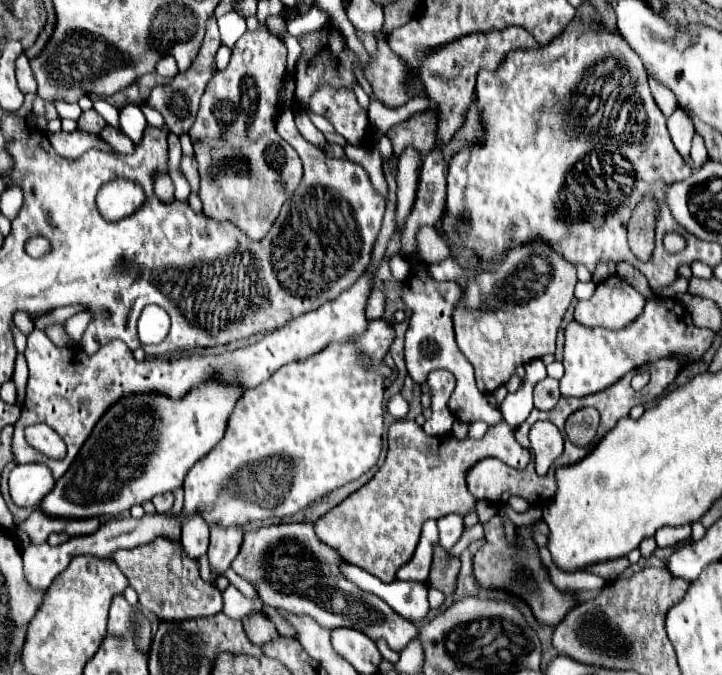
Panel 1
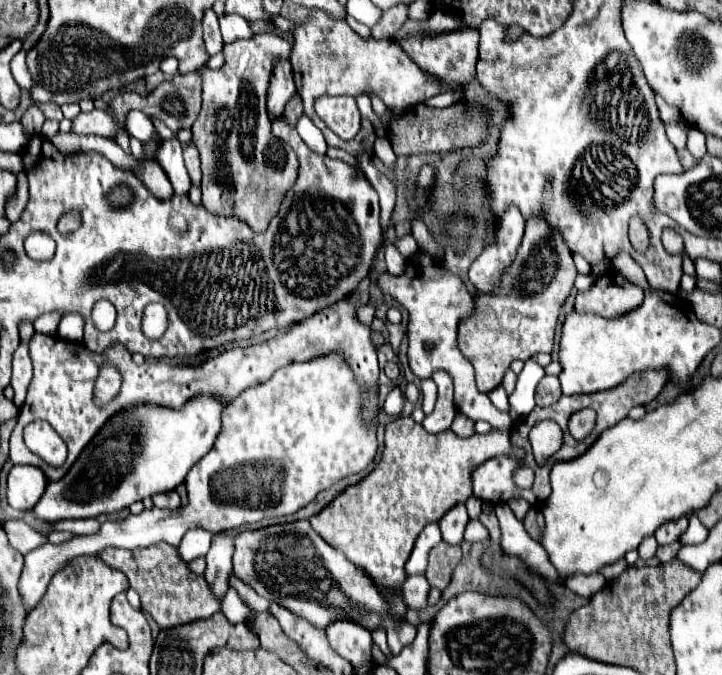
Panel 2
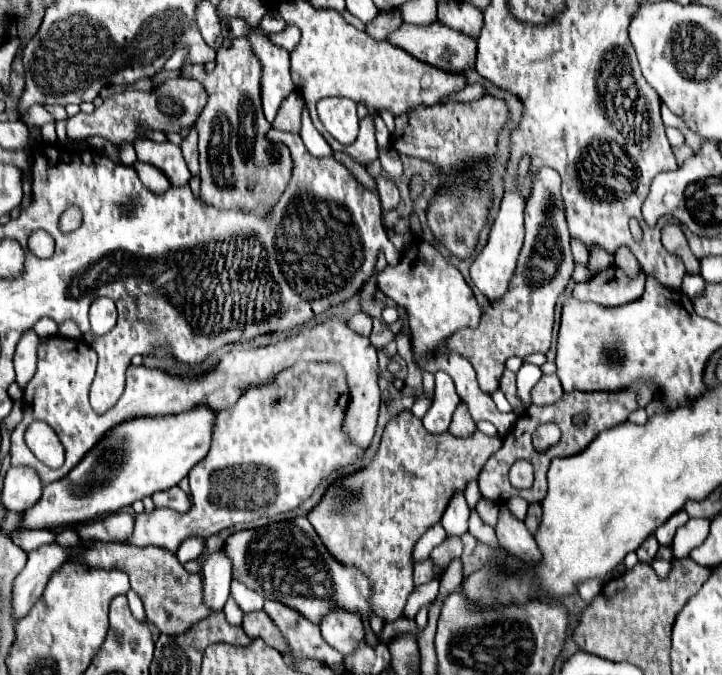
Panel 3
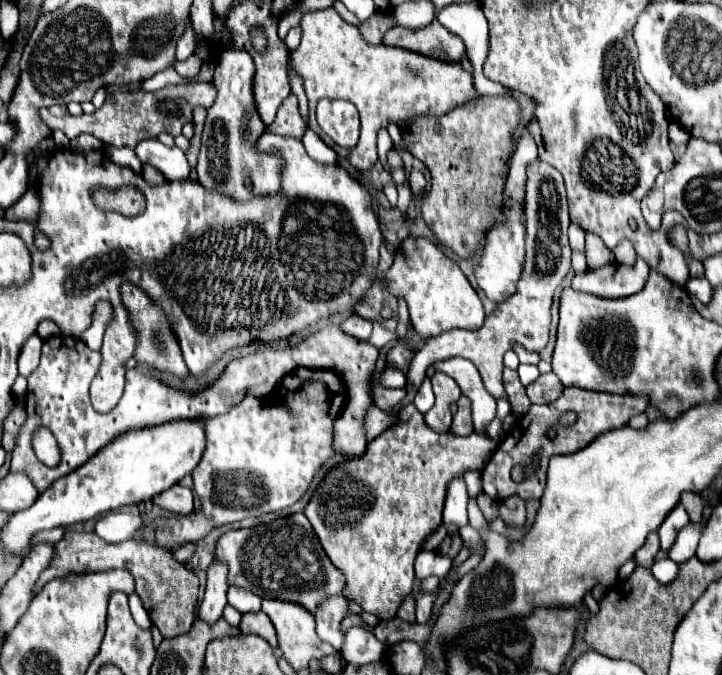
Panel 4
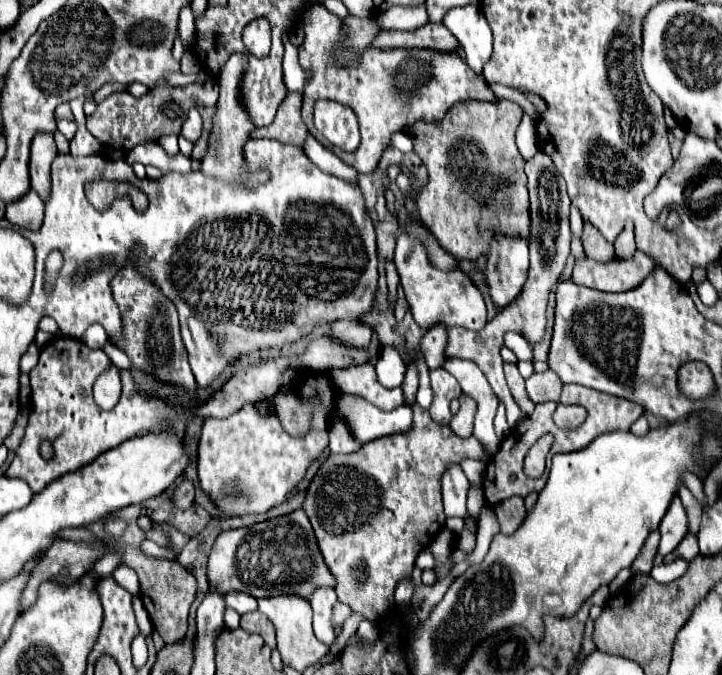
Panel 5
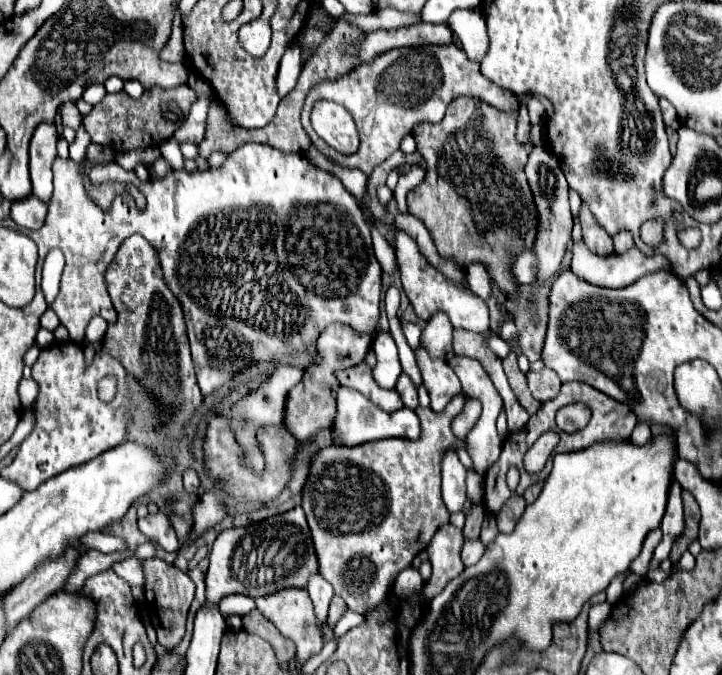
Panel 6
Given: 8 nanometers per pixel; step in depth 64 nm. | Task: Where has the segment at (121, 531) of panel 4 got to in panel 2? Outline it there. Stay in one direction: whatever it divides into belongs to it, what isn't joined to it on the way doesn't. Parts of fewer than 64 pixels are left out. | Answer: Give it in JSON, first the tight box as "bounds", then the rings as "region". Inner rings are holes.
{"bounds":[52,520,100,536],"region":[[[62,520],[52,524],[52,530],[68,530],[76,536],[80,534],[96,534],[100,532],[100,522],[98,520]]]}

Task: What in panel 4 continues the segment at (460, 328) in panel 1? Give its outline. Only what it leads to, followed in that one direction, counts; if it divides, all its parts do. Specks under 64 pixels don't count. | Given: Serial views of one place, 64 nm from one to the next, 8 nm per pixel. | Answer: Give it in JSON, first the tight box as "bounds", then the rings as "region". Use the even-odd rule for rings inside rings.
{"bounds":[408,160,570,400],"region":[[[534,160],[526,168],[526,266],[524,274],[518,282],[518,290],[512,298],[498,304],[494,314],[486,316],[486,322],[480,330],[450,330],[436,338],[428,338],[420,352],[416,352],[410,368],[408,368],[408,384],[420,386],[424,372],[436,360],[446,358],[468,358],[478,368],[484,386],[494,398],[508,400],[508,394],[502,384],[502,356],[510,350],[510,342],[520,342],[528,350],[542,350],[548,342],[548,328],[550,328],[550,306],[554,290],[560,286],[562,278],[570,270],[570,244],[568,244],[568,200],[564,190],[562,174],[542,160]]]}

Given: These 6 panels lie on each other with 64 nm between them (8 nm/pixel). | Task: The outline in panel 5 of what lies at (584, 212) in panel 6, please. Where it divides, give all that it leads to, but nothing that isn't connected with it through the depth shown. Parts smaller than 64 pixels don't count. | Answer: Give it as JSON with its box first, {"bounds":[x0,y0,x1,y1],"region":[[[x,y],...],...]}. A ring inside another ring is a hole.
{"bounds":[582,220,616,262],"region":[[[584,220],[582,244],[584,244],[584,252],[594,260],[608,262],[608,260],[616,258],[614,246],[610,242],[606,242],[606,238],[600,234],[600,230],[596,230],[588,220]]]}

